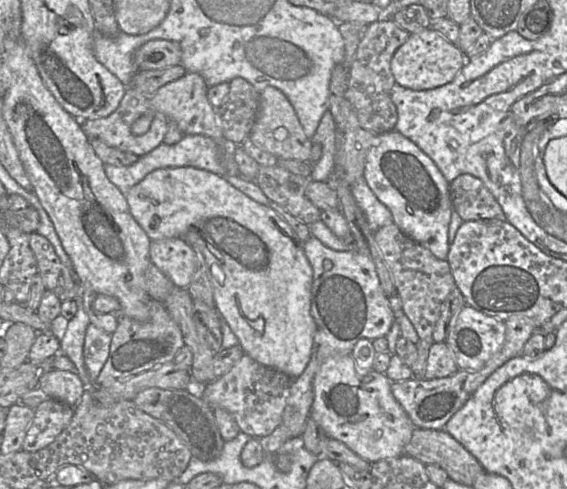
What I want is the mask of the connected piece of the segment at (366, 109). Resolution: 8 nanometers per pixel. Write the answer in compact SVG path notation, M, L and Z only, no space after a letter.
M377 20L367 24L367 30L348 68L345 98L351 103L360 126L375 135L391 131L396 125L397 110L390 96L396 82L390 69L390 62L396 50L409 36L409 32L390 20Z

